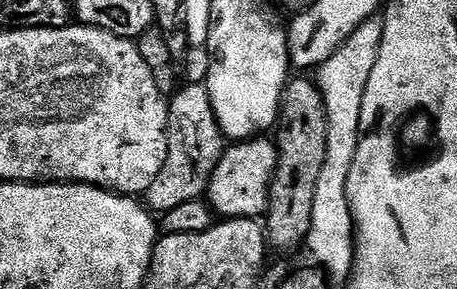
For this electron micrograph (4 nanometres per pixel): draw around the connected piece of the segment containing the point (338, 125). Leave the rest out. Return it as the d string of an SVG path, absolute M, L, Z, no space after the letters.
M371 16L325 64L314 72L314 83L324 99L324 109L328 119L326 130L326 162L314 190L314 214L308 231L306 248L312 251L325 273L351 273L354 259L354 225L352 211L348 205L346 182L350 178L350 166L360 141L360 119L362 118L362 94L366 94L366 82L374 70L378 50L382 46L384 17Z

